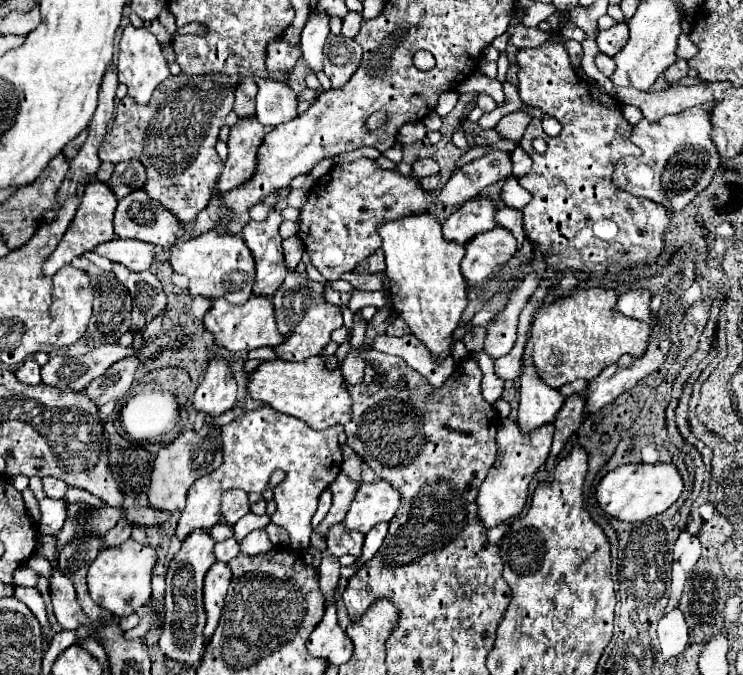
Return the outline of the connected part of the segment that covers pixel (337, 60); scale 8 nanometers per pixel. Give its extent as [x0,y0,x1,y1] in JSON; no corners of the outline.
[324,34,362,88]

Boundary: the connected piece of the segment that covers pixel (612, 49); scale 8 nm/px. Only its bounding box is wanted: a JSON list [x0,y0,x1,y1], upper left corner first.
[596,24,628,56]

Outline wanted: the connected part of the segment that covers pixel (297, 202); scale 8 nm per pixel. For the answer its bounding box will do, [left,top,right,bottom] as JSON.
[287,189,307,210]

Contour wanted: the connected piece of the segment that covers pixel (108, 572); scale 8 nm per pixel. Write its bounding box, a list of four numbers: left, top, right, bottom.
[88,540,156,616]

